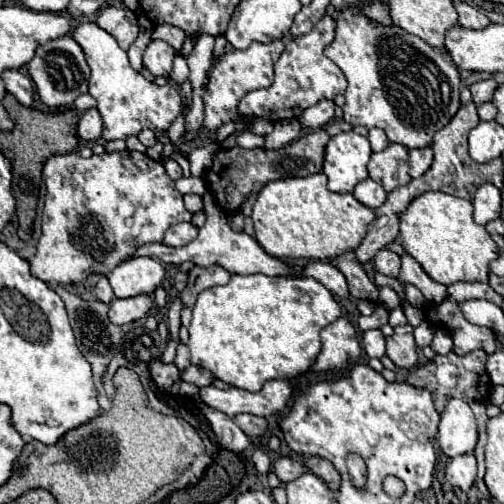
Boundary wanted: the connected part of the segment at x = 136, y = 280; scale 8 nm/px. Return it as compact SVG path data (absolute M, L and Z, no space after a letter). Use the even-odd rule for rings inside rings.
M130 258L118 264L108 276L116 298L152 294L164 278L164 268L156 258Z

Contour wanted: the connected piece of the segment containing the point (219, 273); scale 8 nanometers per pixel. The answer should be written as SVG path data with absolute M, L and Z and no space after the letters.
M194 266L188 272L188 286L180 294L180 298L182 298L184 306L192 308L202 290L218 286L218 284L226 284L226 282L230 282L230 278L232 278L232 274L228 270L222 270L222 266L208 266L208 268Z

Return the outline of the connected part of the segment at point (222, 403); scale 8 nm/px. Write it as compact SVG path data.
M270 380L264 384L260 392L248 392L240 388L218 390L214 386L200 388L202 400L208 406L228 414L230 418L242 412L248 412L254 416L272 416L284 410L290 394L292 394L292 386L288 380Z

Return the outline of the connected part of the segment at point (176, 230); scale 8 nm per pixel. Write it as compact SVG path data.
M182 222L182 224L174 224L166 230L164 234L164 244L166 246L186 246L188 242L192 242L196 238L198 230L190 224L190 222Z

